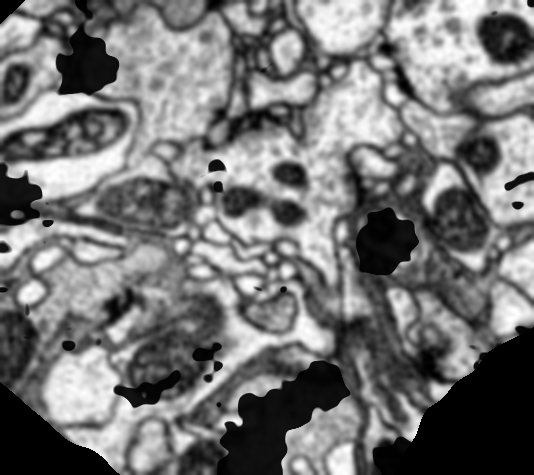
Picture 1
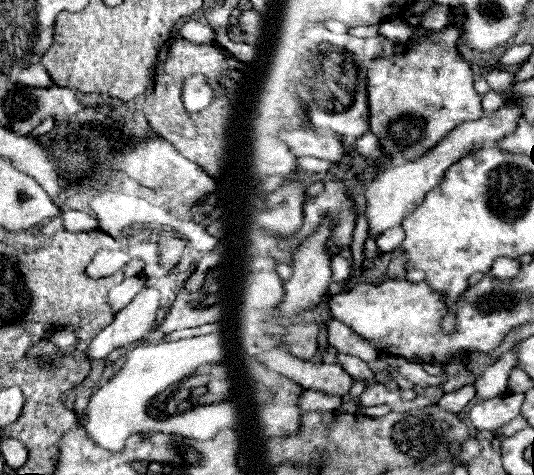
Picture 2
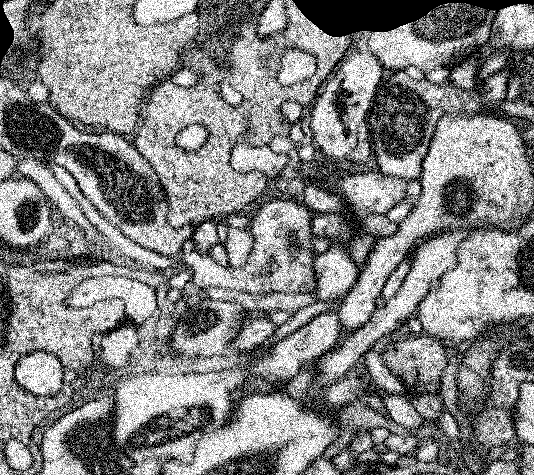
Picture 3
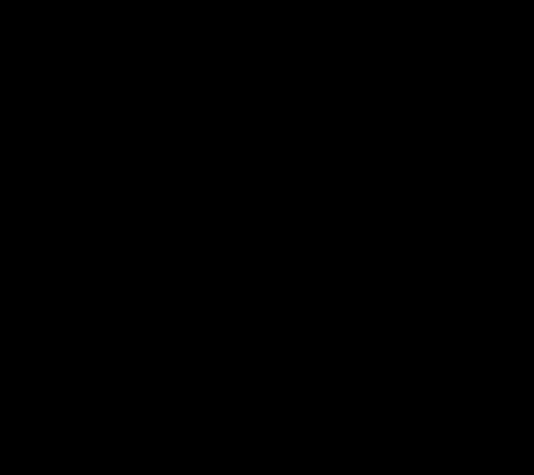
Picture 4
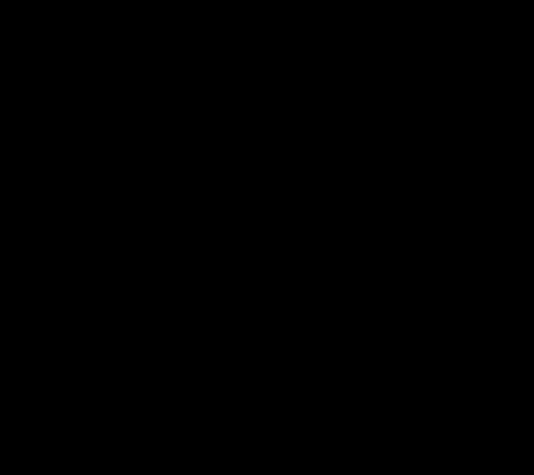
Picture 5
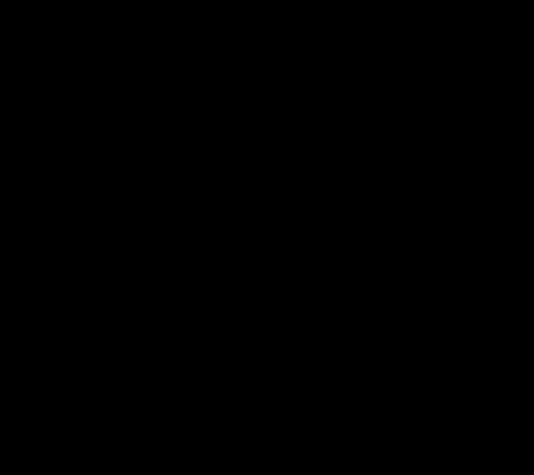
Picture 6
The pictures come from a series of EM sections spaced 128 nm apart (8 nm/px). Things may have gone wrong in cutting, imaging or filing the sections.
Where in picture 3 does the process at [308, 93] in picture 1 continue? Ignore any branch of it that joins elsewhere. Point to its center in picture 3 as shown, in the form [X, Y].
[474, 174]

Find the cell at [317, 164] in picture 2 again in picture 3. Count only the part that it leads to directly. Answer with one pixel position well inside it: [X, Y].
[398, 213]

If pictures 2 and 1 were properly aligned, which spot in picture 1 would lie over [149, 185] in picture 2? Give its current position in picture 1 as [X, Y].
[189, 316]

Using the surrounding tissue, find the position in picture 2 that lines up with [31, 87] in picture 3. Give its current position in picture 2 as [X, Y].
[18, 57]

